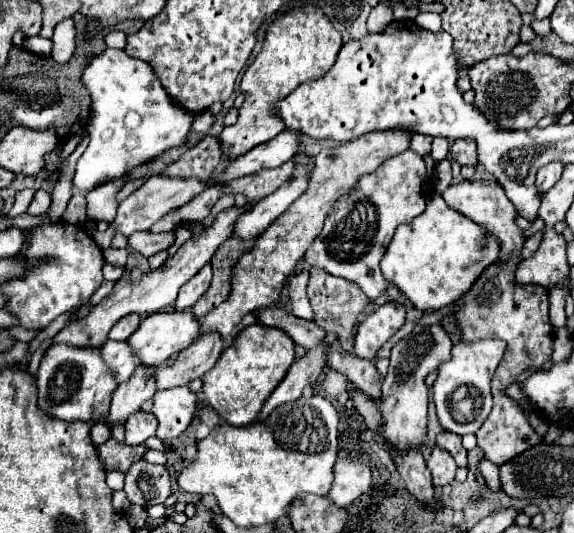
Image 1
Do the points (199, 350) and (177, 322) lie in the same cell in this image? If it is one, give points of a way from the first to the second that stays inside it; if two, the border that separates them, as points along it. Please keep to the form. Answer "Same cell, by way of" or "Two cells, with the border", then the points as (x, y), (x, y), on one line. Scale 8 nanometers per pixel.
Two cells, with the border (174, 358), (177, 354), (180, 354), (184, 349), (187, 349), (195, 340), (198, 340), (198, 337), (203, 333)

